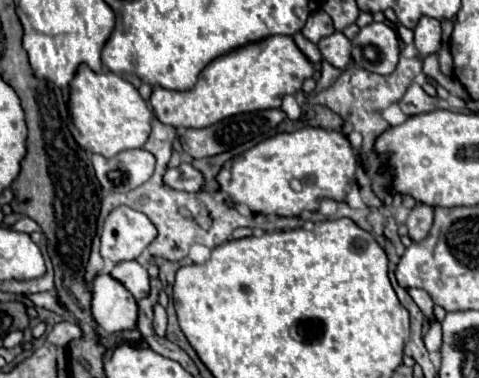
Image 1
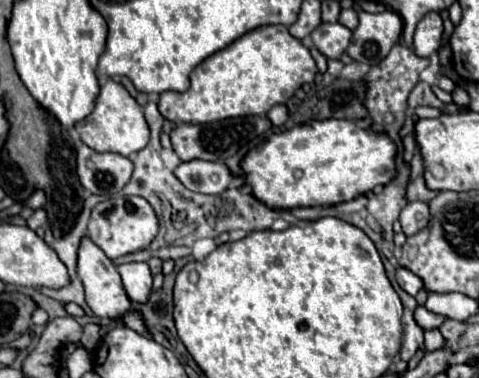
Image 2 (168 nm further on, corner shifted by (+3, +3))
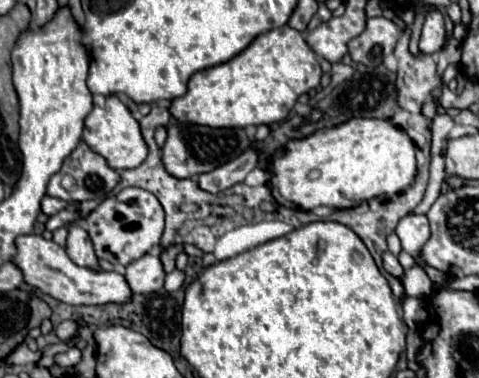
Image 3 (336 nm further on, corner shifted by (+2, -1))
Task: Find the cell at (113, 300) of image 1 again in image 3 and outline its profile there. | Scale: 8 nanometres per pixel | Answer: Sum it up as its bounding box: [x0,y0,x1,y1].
[66,225,100,271]

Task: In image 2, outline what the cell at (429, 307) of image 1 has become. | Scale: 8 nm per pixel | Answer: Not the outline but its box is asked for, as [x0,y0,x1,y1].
[395,267,423,295]

